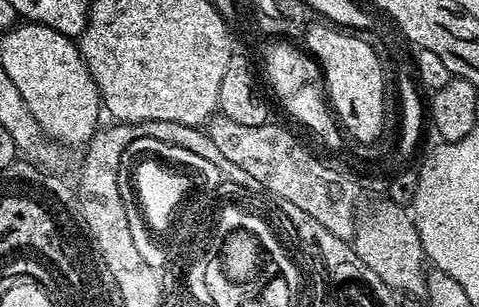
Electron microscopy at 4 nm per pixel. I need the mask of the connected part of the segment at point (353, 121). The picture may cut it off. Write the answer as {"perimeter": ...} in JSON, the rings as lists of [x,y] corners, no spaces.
{"perimeter":[[[315,21],[303,32],[301,39],[307,42],[306,50],[322,68],[326,97],[339,127],[352,140],[375,139],[375,135],[379,135],[379,119],[383,119],[383,91],[379,91],[383,59],[358,37],[350,30]]]}

